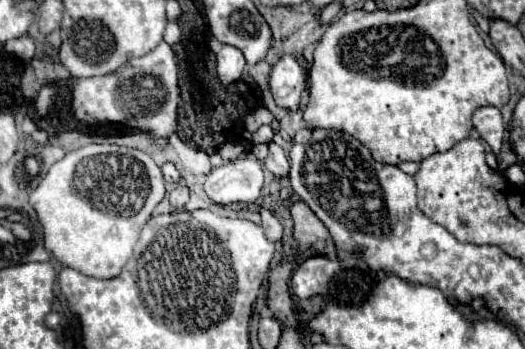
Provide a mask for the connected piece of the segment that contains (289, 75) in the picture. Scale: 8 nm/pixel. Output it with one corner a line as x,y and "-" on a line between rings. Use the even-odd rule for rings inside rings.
283,55
271,69
271,93
279,107
297,111
301,93
307,87
307,75
293,55

